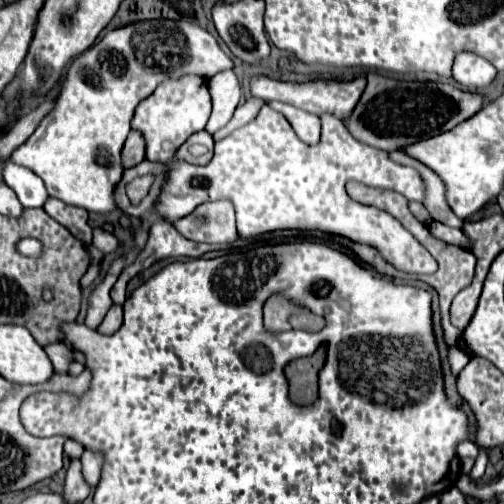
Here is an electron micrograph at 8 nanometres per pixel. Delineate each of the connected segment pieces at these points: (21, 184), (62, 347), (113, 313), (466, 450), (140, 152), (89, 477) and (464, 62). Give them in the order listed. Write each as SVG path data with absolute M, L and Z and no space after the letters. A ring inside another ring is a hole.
M8 162L4 166L4 182L16 192L24 208L42 208L48 198L44 182L30 172L30 168Z
M56 342L56 344L48 344L48 348L44 348L44 352L48 354L56 372L60 374L68 372L68 364L74 360L72 348L68 348L64 342Z
M113 304L107 312L104 320L98 327L98 332L110 335L114 330L118 330L123 322L123 307Z
M472 440L460 442L456 450L458 450L456 454L458 454L460 458L466 458L466 456L470 456L470 458L476 458L476 456L478 456L478 452L480 452L480 448L476 448L476 444L474 444Z
M130 132L128 140L124 144L122 164L124 164L124 168L132 168L132 166L140 164L142 160L144 160L144 138L140 136L140 132Z
M84 452L82 454L82 458L80 458L80 462L82 462L82 476L84 476L84 480L94 488L96 484L98 484L98 480L100 480L100 456L98 454L94 454L94 452Z
M458 52L456 60L452 64L452 78L468 90L478 90L488 86L496 76L496 68L488 60L476 54L468 52Z

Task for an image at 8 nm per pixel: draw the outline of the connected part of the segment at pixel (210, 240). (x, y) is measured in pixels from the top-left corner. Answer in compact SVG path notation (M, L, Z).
M228 200L204 202L192 214L174 222L176 230L192 240L206 244L232 244L238 240L234 208Z

